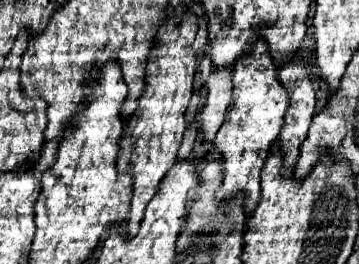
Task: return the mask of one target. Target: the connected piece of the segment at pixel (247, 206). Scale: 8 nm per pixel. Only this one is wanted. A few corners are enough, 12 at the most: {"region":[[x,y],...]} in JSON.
{"region":[[262,38],[236,62],[216,198],[260,202],[286,88]]}

